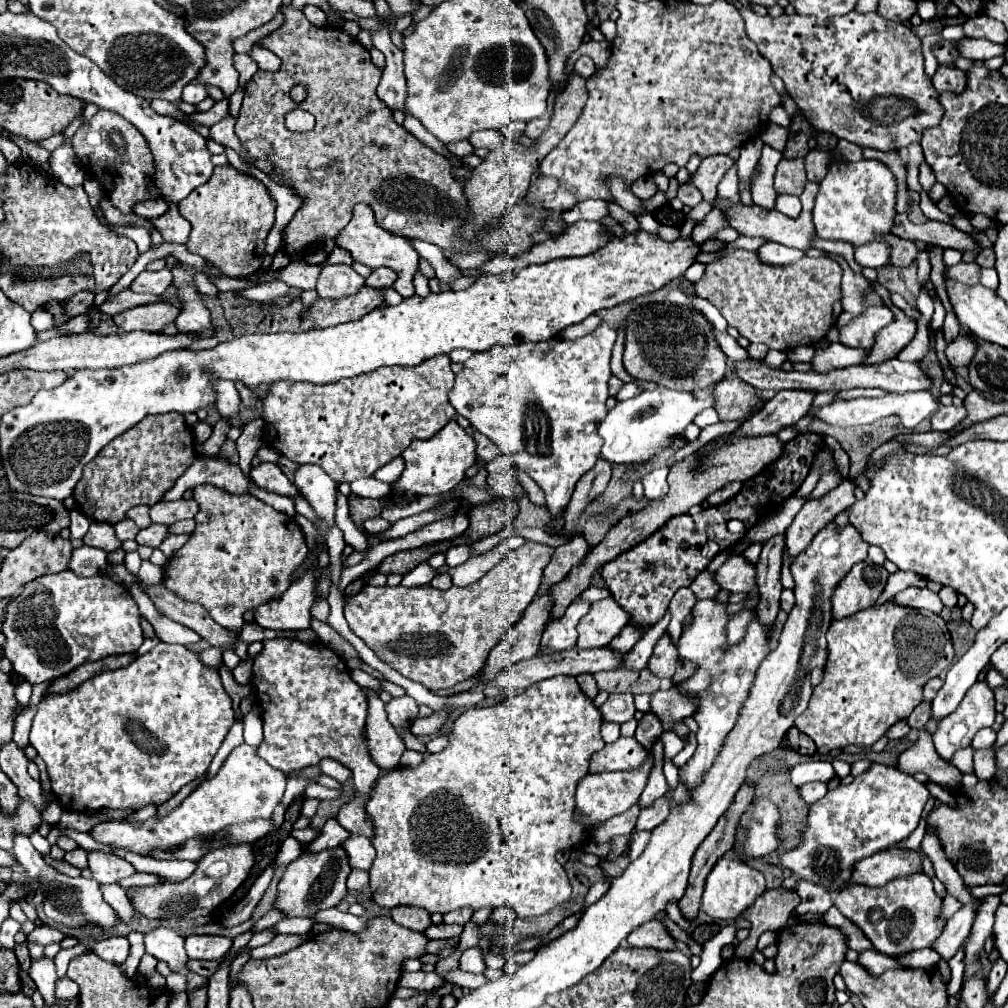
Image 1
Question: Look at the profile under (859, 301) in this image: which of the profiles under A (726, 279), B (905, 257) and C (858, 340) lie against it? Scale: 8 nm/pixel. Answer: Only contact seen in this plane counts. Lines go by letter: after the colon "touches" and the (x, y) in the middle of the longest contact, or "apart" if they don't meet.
A: touches (840, 281)
B: apart
C: touches (853, 319)

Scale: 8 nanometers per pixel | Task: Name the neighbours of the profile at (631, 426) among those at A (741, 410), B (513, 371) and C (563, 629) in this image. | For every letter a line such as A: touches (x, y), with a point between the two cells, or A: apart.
A: touches (713, 397)
B: touches (602, 445)
C: apart

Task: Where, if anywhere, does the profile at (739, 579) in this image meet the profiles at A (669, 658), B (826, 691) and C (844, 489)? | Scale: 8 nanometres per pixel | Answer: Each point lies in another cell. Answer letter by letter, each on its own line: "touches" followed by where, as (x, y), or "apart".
A: apart
B: apart
C: apart

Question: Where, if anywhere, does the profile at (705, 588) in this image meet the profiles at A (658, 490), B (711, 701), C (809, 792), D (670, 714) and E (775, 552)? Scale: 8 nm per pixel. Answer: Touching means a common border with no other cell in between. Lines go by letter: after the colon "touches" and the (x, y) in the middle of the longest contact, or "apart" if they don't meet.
A: apart
B: touches (706, 597)
C: apart
D: apart
E: apart

